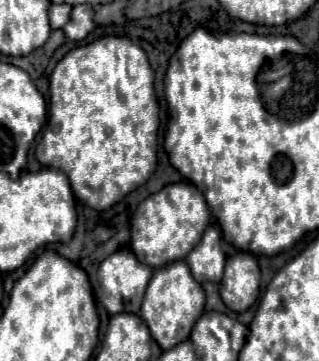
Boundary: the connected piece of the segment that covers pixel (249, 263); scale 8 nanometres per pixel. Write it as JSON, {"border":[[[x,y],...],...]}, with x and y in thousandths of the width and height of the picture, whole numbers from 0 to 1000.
{"border":[[[746,698],[708,726],[702,770],[690,781],[690,820],[727,864],[777,859],[815,803],[815,742],[790,704]]]}

